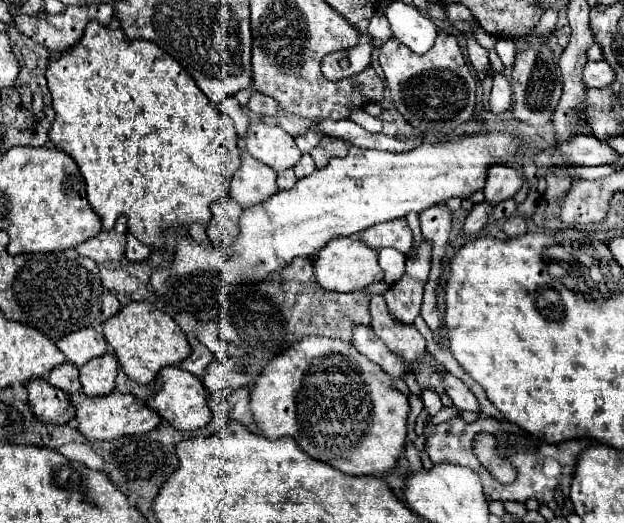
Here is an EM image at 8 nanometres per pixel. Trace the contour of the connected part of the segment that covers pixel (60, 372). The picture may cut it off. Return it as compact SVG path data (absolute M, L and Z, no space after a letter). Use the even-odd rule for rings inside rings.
M63 362L55 370L51 370L51 374L49 374L47 380L49 380L51 386L55 386L59 390L65 390L67 394L79 392L79 388L81 388L79 370L77 370L77 366L71 366L69 362Z

